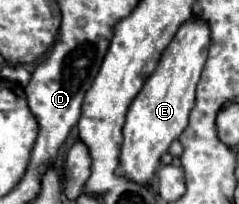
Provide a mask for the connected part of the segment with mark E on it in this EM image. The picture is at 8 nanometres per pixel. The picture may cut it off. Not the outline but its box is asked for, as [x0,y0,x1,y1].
[117,20,209,186]

